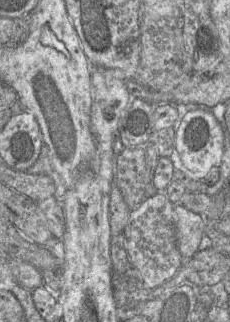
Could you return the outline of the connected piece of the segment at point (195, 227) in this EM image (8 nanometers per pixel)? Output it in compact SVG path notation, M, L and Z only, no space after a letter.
M180 204L173 206L173 221L177 248L184 260L190 260L199 251L204 236L204 221L201 215Z

